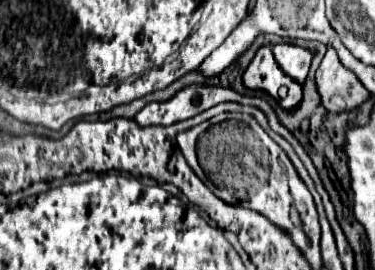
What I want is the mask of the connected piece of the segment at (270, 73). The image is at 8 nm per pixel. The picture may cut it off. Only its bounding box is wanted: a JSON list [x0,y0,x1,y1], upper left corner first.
[243,47,301,111]

